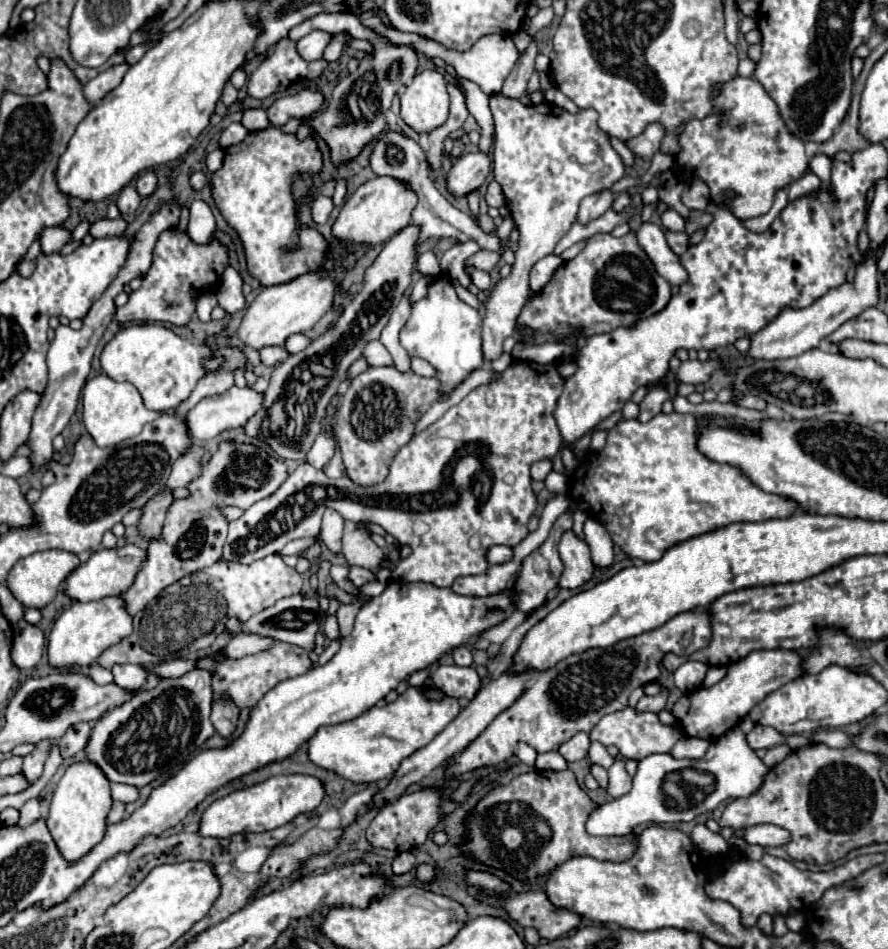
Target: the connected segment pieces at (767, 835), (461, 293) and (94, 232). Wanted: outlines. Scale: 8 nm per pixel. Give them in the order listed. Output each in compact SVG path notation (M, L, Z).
M759 824L745 828L737 832L741 838L747 840L747 844L759 844L759 846L785 846L791 842L791 834L785 828L773 826L773 824Z
M453 280L453 288L455 288L455 292L457 292L457 296L465 302L465 304L469 304L471 308L479 308L481 306L481 302L477 300L477 296L475 294L471 294L467 288L463 288L457 280Z
M103 218L103 220L97 220L93 226L91 226L91 236L93 238L107 238L111 234L119 234L127 230L127 222L123 218L117 218L117 220L109 220L109 218Z

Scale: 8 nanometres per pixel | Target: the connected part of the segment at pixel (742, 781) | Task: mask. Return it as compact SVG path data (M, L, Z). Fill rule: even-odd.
M731 728L725 736L711 742L707 754L699 760L675 760L669 754L653 754L639 762L633 788L625 796L601 804L587 820L587 832L595 836L625 836L641 824L689 822L703 812L713 810L727 798L745 798L761 788L769 766L749 748L741 728ZM699 776L709 776L711 784L699 784Z

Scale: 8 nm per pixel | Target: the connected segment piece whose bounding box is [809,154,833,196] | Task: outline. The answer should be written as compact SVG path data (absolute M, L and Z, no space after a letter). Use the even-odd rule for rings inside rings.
M813 156L809 162L809 168L819 176L821 188L833 196L833 186L831 186L831 160L827 156Z

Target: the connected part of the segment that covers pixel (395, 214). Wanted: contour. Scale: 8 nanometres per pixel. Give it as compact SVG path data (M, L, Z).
M375 176L361 184L343 204L341 214L333 226L333 234L341 240L357 242L357 244L381 244L395 236L401 228L411 222L411 212L417 206L417 194L409 184L391 176Z

